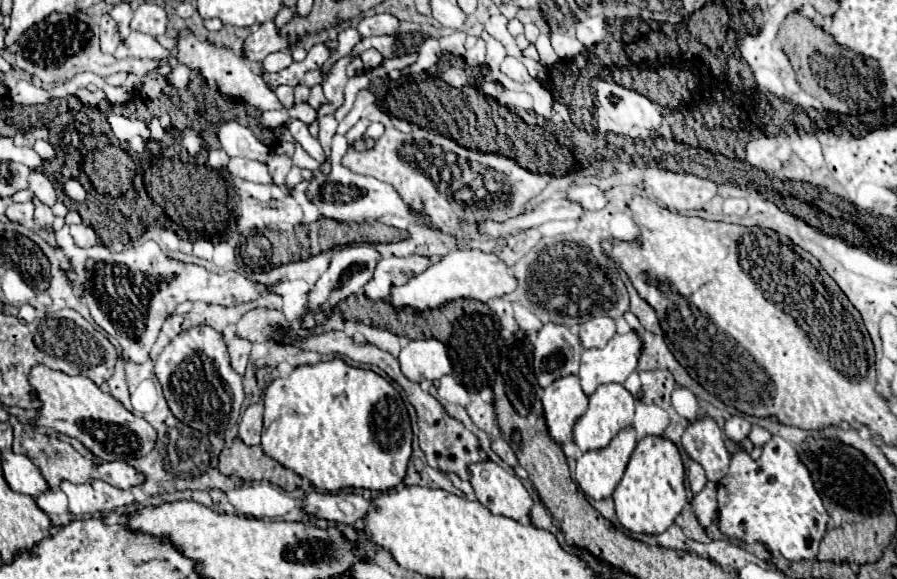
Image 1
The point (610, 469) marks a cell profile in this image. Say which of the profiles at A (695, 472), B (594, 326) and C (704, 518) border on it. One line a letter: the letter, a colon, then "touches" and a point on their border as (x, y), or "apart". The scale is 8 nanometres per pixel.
A: apart
B: apart
C: apart

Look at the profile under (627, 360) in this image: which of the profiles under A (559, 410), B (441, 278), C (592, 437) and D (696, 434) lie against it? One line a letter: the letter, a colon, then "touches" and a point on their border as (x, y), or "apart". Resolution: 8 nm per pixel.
A: touches (581, 387)
B: apart
C: touches (605, 383)
D: apart

